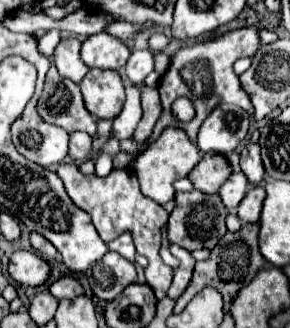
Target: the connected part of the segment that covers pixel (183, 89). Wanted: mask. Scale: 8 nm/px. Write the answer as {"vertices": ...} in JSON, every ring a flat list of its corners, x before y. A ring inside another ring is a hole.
{"vertices":[[248,26,248,28,238,28,238,30,232,30,232,32,226,32,214,40,206,40,206,42,198,42,198,44,192,44,192,46,186,46,186,48,180,48,178,52,174,52,172,56,172,62,170,62,170,68,166,70,166,74,162,76,160,84,158,84,158,92,160,92,160,100,162,100,162,114,154,126,154,132,148,140,154,142,162,130,166,126,176,126,176,128,182,128,188,138,192,142,196,142,196,134,198,134,198,128,202,126,204,118,222,102,228,102,228,104,234,104,234,106,240,106,244,108,252,118,254,118,254,108,252,108,252,102,248,98,248,94,242,90,240,82,238,82,238,76,234,74,232,70,232,64,238,60,238,58,246,58,246,56,254,56,262,42,260,42,260,28,258,26],[178,96,186,96,194,102,194,108,196,108,196,116,190,120,190,122,178,122,174,120,174,116,170,114,170,104,178,98]]}

